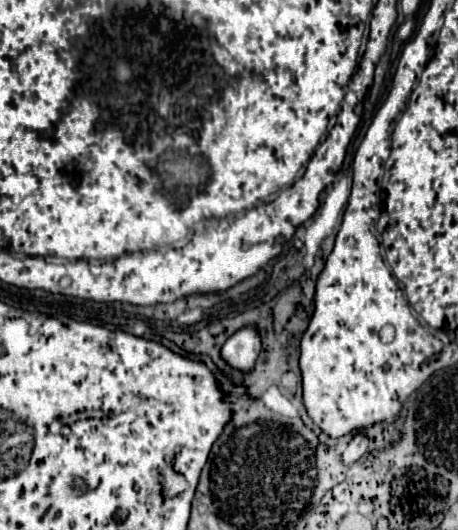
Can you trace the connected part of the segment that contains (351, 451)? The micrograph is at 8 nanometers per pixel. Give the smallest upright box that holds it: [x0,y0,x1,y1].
[342,434,368,464]

